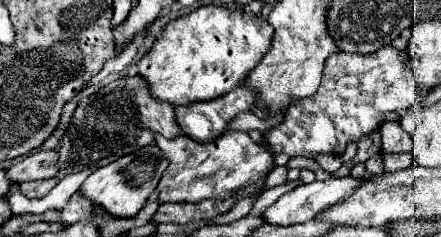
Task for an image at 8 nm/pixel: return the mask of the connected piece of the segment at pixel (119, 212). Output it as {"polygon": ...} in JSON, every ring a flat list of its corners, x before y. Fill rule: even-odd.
{"polygon":[[147,145,147,147,141,147,135,153,131,153,131,157,121,157,101,169,97,169,95,173,91,173,79,187,79,193,83,197,87,197,93,205,105,209,113,217,131,219,145,205,147,197,155,191,167,165,169,165,169,161,161,153,161,149,157,145]]}

